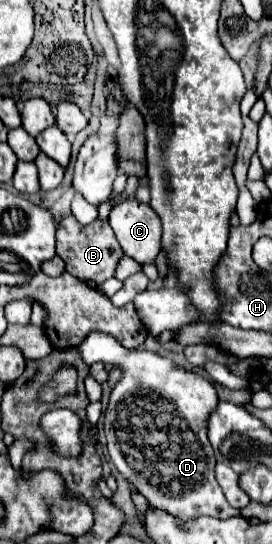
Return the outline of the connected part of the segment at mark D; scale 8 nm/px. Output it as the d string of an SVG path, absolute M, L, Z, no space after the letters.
M90 332L82 344L76 346L82 360L90 366L94 362L116 364L122 372L120 380L116 382L110 402L104 414L104 432L108 440L108 452L120 474L136 486L136 490L156 508L170 512L182 520L190 520L196 516L212 516L212 518L232 518L240 516L240 510L232 508L222 488L214 478L214 452L206 438L206 420L208 414L216 410L218 396L214 386L202 378L200 374L188 372L182 366L176 366L170 358L164 358L150 350L136 350L124 348L114 336L104 332Z

